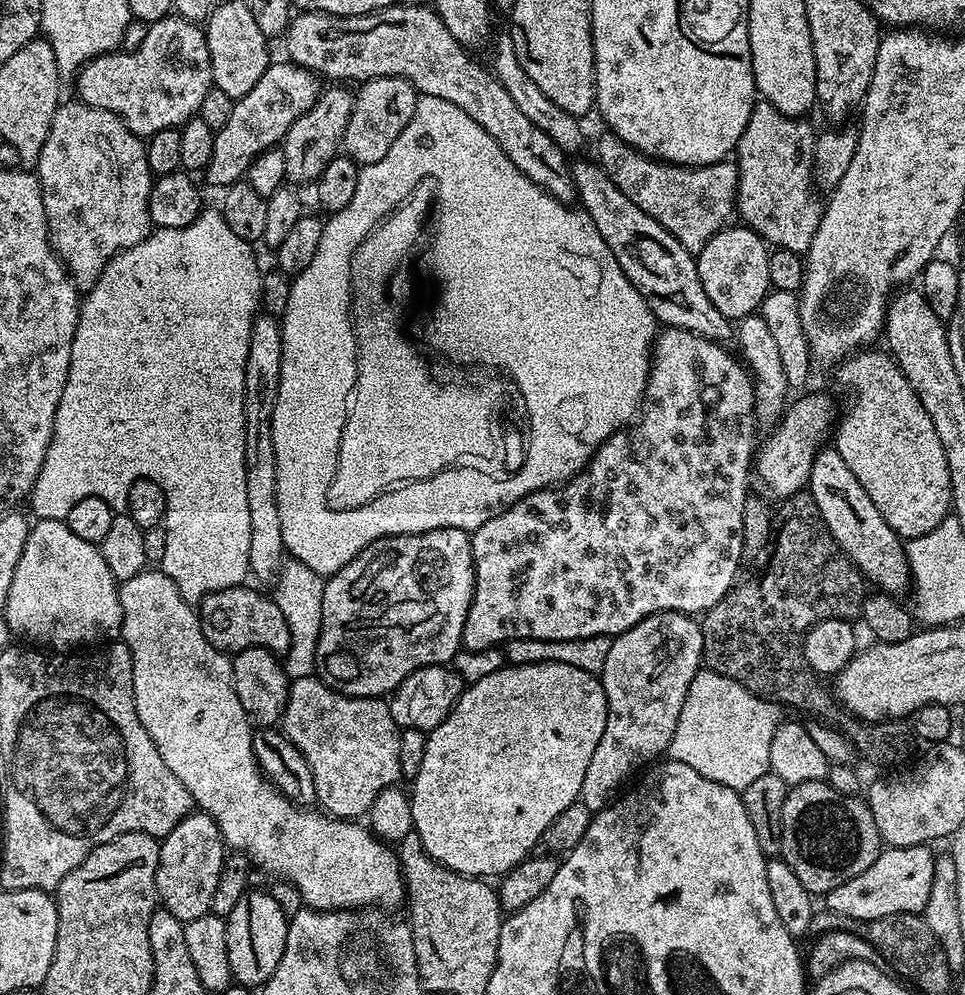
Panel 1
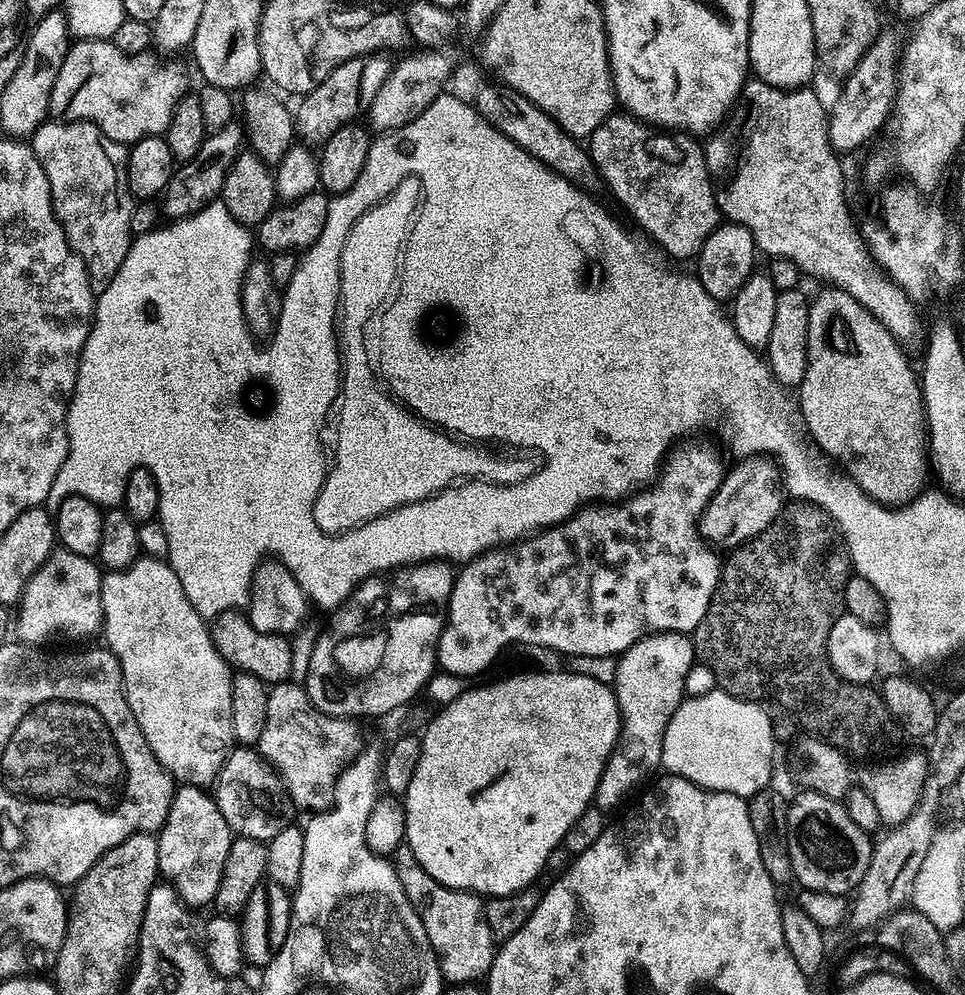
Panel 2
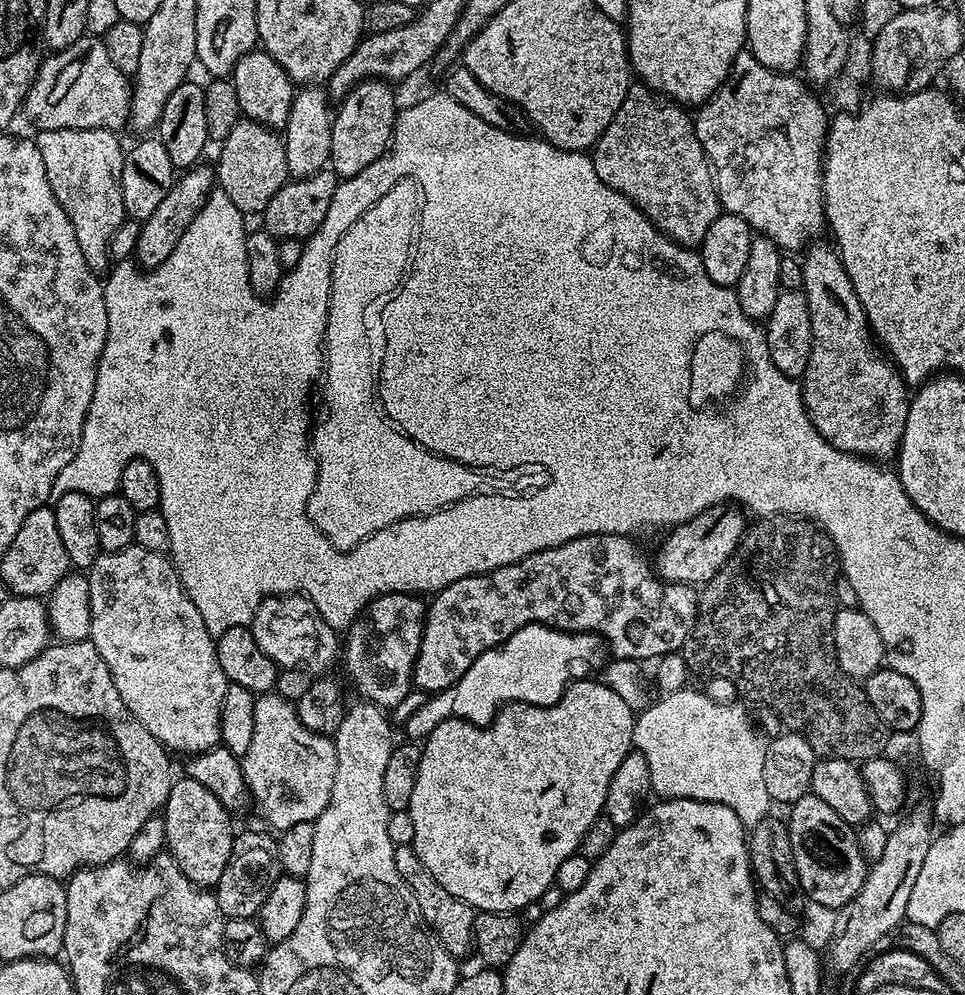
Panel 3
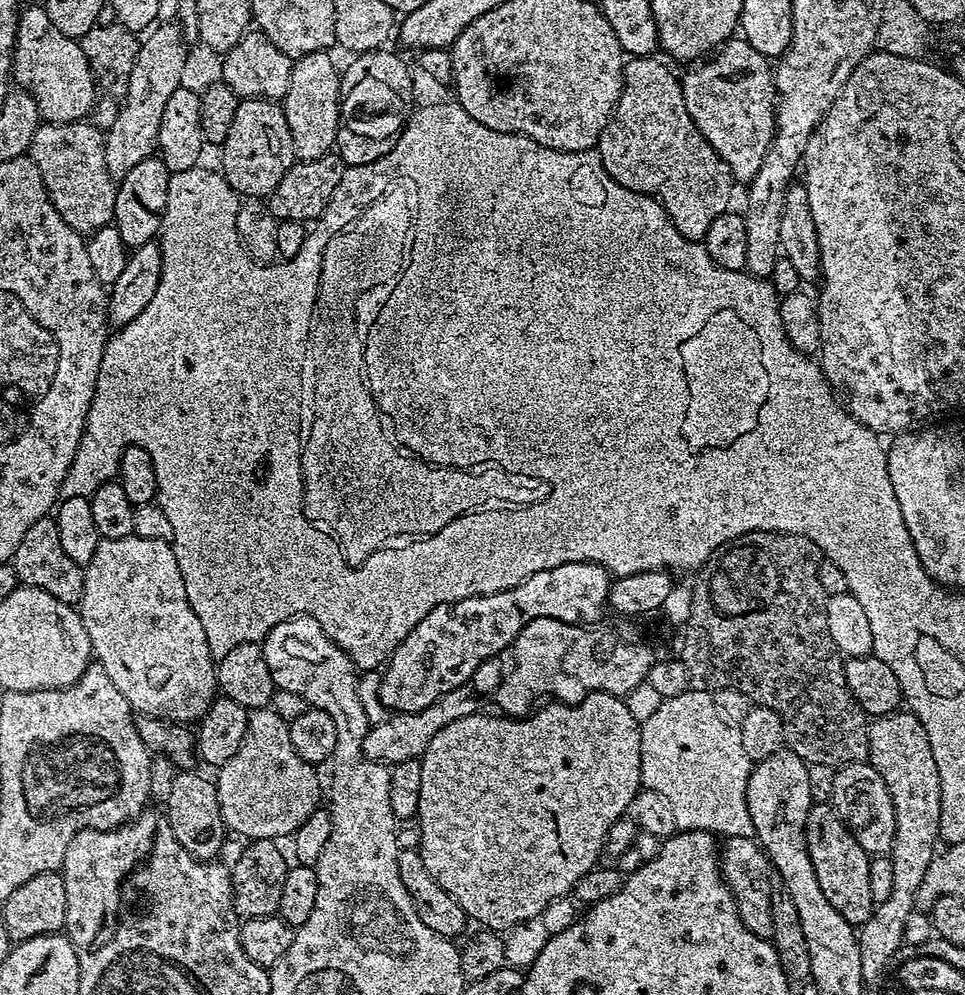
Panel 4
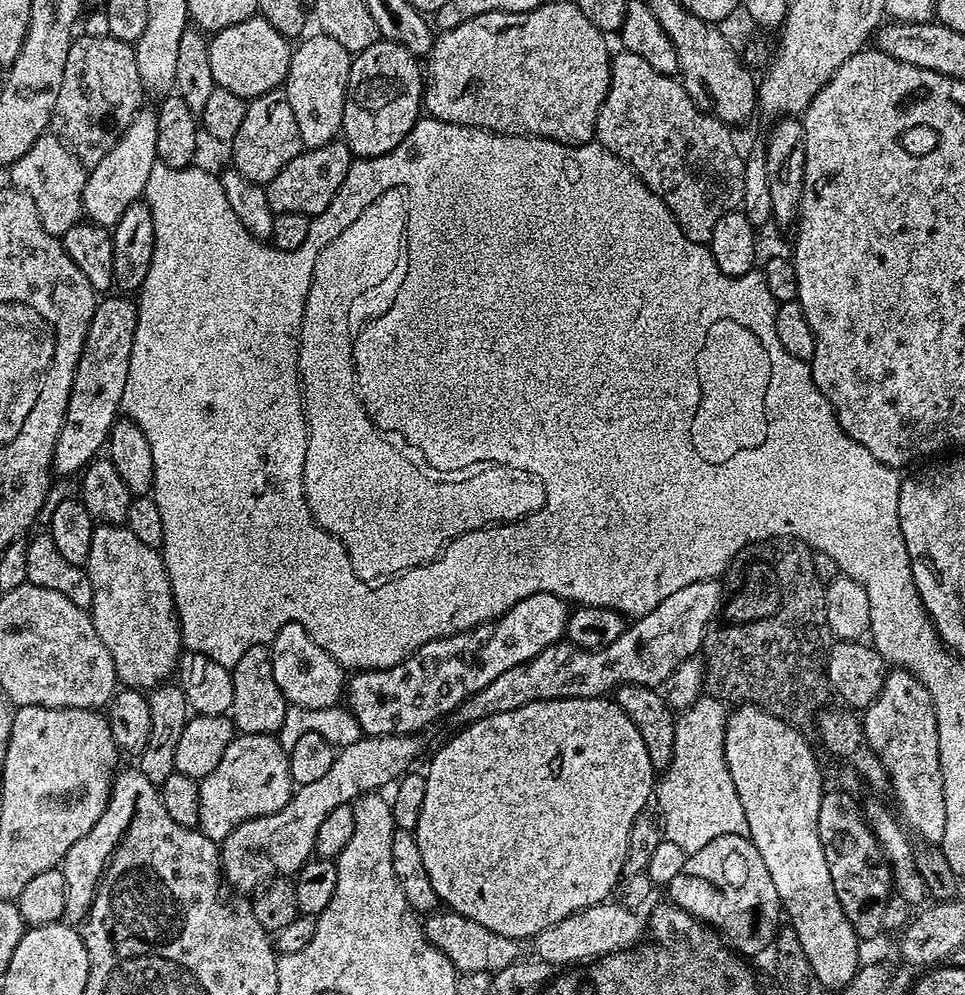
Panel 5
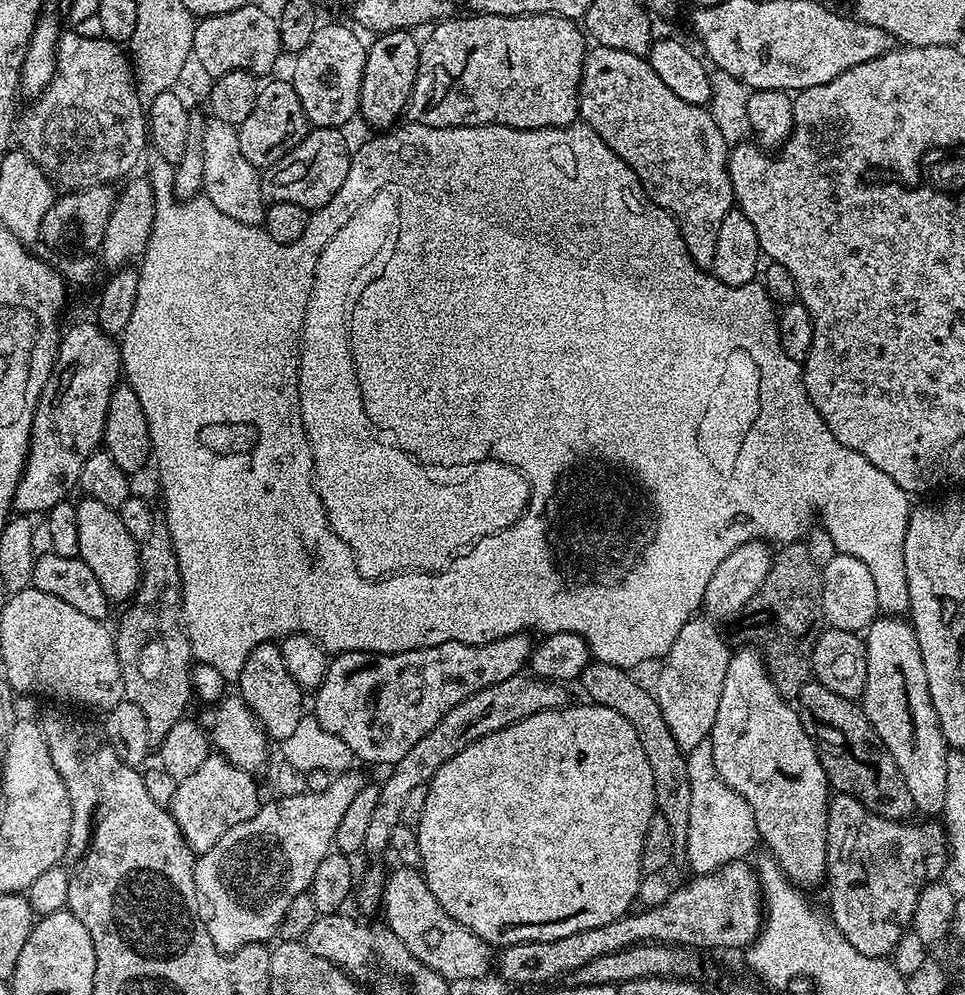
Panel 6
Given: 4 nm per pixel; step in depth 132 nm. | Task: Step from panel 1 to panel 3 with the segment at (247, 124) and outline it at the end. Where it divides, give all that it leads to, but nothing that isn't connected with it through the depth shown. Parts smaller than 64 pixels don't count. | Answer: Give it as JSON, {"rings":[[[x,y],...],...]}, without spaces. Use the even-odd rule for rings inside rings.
{"rings":[[[193,166],[183,173],[184,176],[173,183],[171,190],[166,194],[166,198],[162,198],[162,202],[154,210],[154,214],[150,214],[150,218],[142,221],[140,233],[138,234],[138,246],[136,247],[135,263],[141,269],[151,270],[162,266],[162,262],[166,262],[166,258],[170,258],[170,254],[174,254],[174,246],[178,246],[178,238],[182,238],[182,234],[186,234],[186,230],[190,226],[190,222],[194,222],[194,218],[202,210],[202,206],[208,200],[208,196],[214,190],[216,184],[216,174],[211,167],[200,168],[201,166]]]}

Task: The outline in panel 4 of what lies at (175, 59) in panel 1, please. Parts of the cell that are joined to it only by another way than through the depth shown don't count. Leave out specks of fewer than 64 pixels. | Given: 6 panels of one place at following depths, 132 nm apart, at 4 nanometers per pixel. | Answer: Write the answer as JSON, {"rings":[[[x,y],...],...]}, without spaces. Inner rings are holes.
{"rings":[[[43,6],[25,7],[20,13],[20,25],[16,31],[16,49],[12,52],[11,75],[20,79],[19,87],[34,98],[41,117],[53,124],[74,124],[83,121],[95,108],[98,85],[87,54],[82,50],[79,39],[62,34],[54,22],[50,22],[48,11]]]}

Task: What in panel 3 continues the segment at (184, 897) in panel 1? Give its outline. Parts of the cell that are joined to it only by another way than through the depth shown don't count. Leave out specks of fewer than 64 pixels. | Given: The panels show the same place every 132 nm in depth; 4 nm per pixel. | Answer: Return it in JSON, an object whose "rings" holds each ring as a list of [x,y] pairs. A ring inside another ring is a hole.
{"rings":[[[181,778],[173,783],[162,815],[166,826],[166,852],[180,867],[177,868],[179,875],[200,888],[215,889],[222,878],[222,870],[226,870],[232,849],[234,827],[228,821],[229,809],[224,808],[202,782]]]}

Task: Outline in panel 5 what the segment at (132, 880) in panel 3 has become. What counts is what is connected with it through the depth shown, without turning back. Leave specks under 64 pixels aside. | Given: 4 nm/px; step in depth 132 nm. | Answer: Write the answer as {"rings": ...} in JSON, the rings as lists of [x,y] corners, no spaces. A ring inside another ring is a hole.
{"rings":[[[139,771],[122,772],[115,777],[112,785],[112,796],[108,799],[106,810],[102,810],[102,816],[98,818],[98,822],[94,822],[94,826],[90,830],[86,830],[86,834],[82,838],[78,838],[78,842],[74,842],[74,846],[70,846],[70,850],[66,850],[64,855],[62,865],[62,871],[66,878],[64,920],[73,926],[79,925],[88,915],[90,906],[96,897],[100,879],[104,877],[104,870],[108,866],[108,861],[116,853],[120,840],[126,834],[126,830],[134,818],[136,799],[140,793],[140,788],[148,781],[146,777],[140,775]]]}

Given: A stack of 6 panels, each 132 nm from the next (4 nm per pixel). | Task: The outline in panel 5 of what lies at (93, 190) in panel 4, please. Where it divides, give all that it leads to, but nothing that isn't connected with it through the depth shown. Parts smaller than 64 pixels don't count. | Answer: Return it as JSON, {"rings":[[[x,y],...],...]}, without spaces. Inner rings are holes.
{"rings":[[[55,134],[40,136],[26,154],[11,164],[10,172],[11,187],[25,192],[34,202],[34,206],[38,206],[42,226],[46,226],[51,236],[63,238],[70,226],[81,223],[85,215],[83,188],[86,186],[89,169]]]}

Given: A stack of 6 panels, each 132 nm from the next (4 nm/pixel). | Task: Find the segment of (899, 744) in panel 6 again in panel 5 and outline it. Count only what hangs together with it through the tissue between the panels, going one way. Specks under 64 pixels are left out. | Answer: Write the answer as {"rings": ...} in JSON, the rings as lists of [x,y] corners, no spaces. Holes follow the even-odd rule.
{"rings":[[[889,671],[878,698],[863,709],[862,723],[866,742],[886,770],[903,823],[917,837],[920,835],[923,843],[939,845],[942,834],[946,834],[946,796],[938,754],[938,718],[930,690],[912,672]]]}

